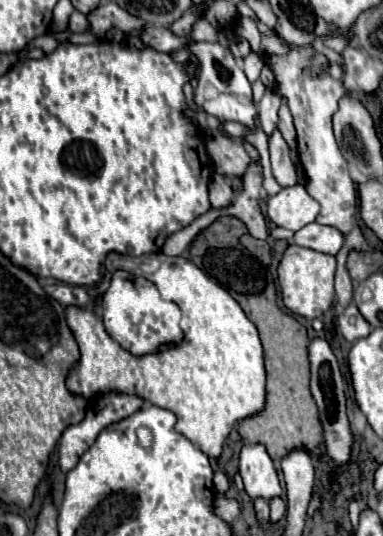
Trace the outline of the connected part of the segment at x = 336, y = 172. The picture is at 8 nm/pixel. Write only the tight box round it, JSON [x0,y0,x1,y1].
[268,45,356,235]

